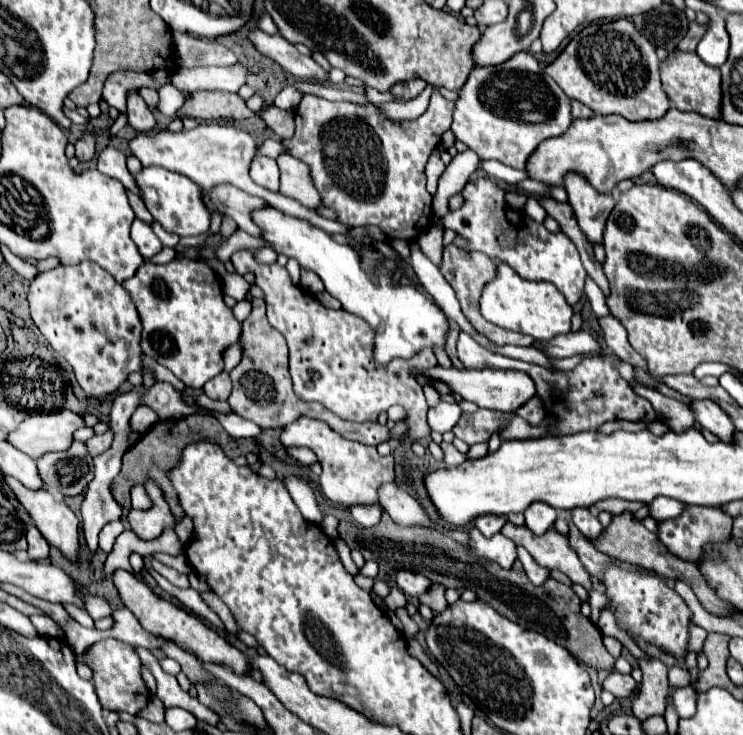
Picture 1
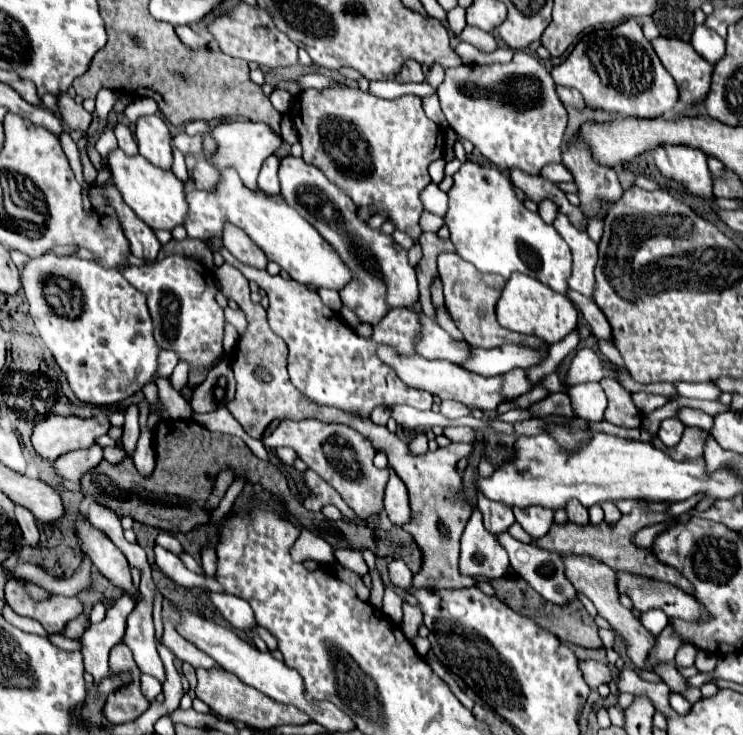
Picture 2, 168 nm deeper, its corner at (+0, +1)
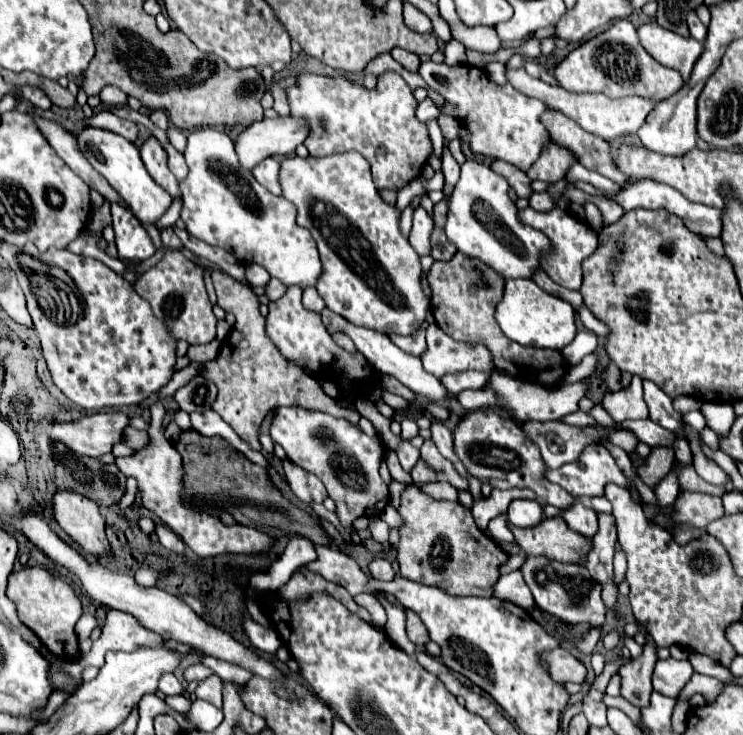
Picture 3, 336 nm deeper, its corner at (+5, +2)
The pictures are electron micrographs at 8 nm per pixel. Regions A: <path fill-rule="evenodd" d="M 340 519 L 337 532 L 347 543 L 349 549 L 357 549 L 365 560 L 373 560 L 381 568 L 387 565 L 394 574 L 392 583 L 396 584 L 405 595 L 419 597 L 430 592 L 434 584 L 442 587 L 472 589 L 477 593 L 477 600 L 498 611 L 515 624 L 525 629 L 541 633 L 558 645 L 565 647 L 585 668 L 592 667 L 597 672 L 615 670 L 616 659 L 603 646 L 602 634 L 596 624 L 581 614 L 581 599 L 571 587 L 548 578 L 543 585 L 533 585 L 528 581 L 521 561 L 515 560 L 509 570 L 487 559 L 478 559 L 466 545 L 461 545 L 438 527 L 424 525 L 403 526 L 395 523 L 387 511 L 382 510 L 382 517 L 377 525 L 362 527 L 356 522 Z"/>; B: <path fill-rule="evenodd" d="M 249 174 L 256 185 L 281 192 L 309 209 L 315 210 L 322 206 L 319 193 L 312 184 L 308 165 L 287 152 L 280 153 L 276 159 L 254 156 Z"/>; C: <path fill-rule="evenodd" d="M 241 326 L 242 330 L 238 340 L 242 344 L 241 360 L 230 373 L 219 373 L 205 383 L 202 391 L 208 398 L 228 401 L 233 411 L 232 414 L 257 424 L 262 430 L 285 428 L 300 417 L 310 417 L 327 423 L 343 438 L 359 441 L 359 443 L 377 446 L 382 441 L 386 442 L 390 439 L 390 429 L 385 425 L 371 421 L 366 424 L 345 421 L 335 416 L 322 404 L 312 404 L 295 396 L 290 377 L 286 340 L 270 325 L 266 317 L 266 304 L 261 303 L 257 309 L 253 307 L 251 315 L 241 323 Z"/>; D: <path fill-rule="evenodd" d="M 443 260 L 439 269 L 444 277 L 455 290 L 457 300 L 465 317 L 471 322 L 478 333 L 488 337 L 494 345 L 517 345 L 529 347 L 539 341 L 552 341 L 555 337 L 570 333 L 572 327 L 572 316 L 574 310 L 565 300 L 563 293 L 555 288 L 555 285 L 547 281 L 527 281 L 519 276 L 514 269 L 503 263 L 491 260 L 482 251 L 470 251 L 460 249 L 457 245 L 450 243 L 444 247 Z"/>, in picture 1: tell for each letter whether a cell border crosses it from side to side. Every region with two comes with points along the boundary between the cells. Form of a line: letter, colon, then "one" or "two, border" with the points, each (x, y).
A: two, border (394, 574), (402, 569), (420, 572), (434, 583)
B: two, border (276, 159), (275, 162), (279, 170), (279, 191)
C: two, border (230, 373), (231, 389), (227, 400)
D: two, border (497, 262), (494, 276), (482, 287), (480, 312), (492, 323), (530, 335), (536, 342)

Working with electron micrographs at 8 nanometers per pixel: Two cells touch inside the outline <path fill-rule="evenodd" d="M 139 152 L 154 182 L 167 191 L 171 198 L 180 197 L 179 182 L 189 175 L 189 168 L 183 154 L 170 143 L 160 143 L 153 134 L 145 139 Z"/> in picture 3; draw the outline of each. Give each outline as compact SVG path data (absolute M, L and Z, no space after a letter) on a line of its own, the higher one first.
M151 134L145 139L139 152L144 166L154 182L167 191L167 194L171 195L171 198L180 197L179 182L167 167L167 152L163 144Z
M170 143L163 144L163 146L167 152L167 167L173 173L174 177L176 177L176 180L181 182L189 175L189 168L185 158Z

